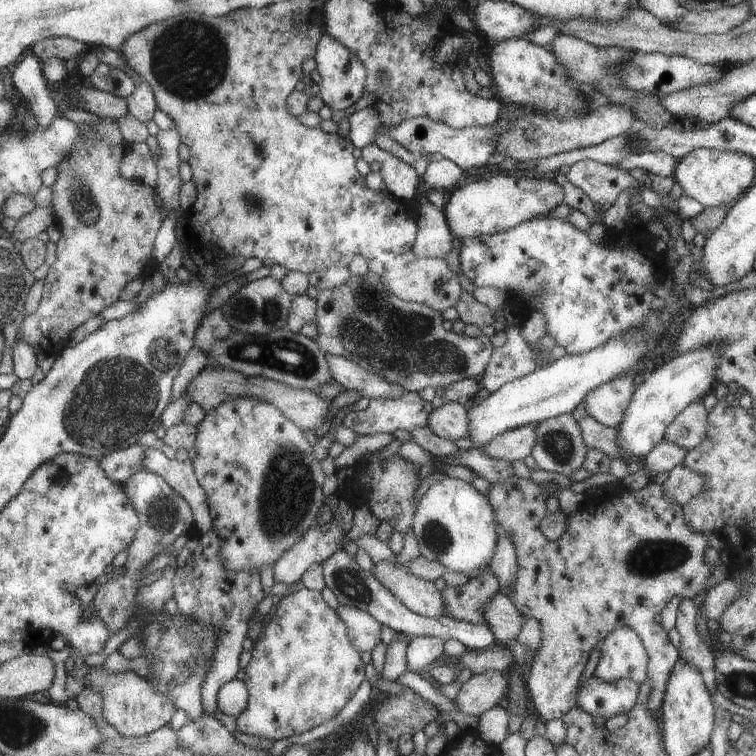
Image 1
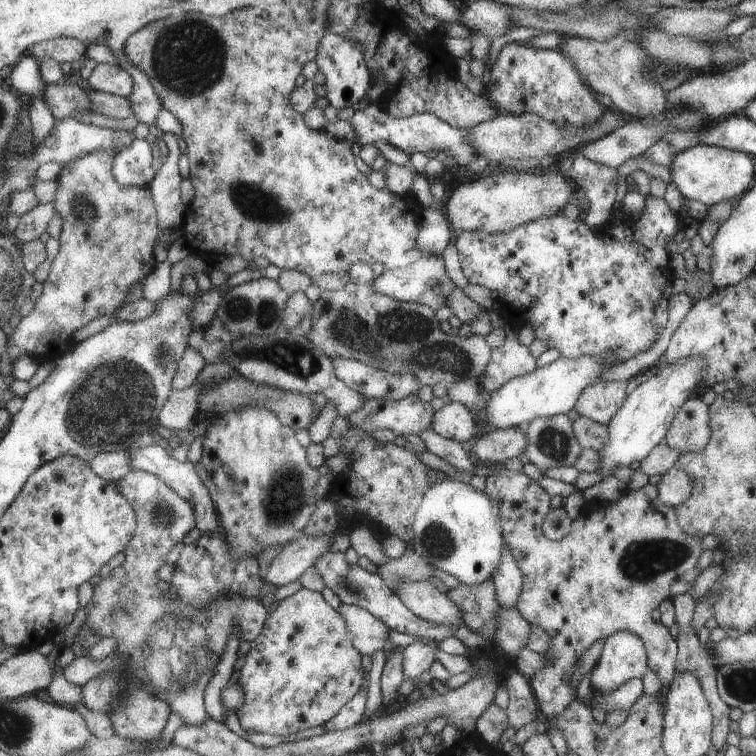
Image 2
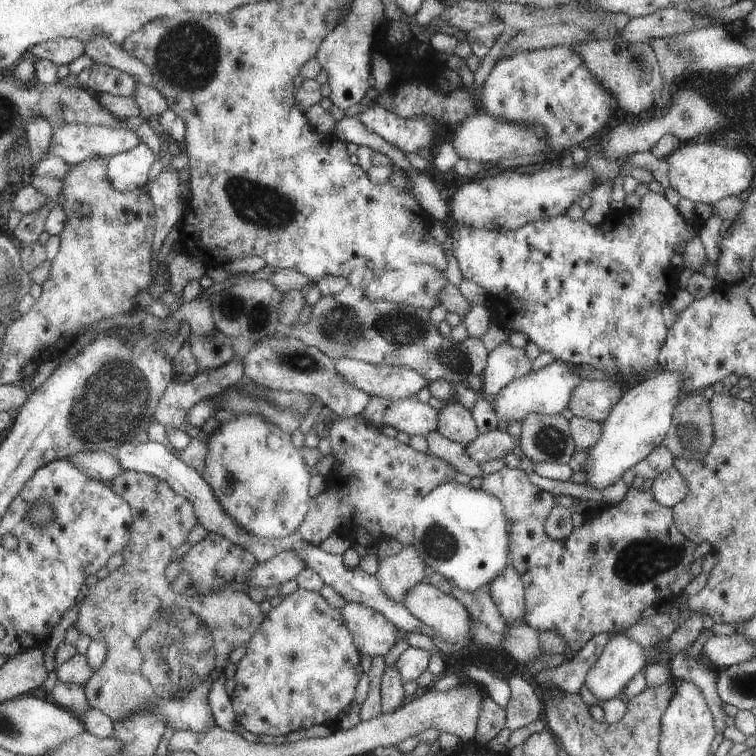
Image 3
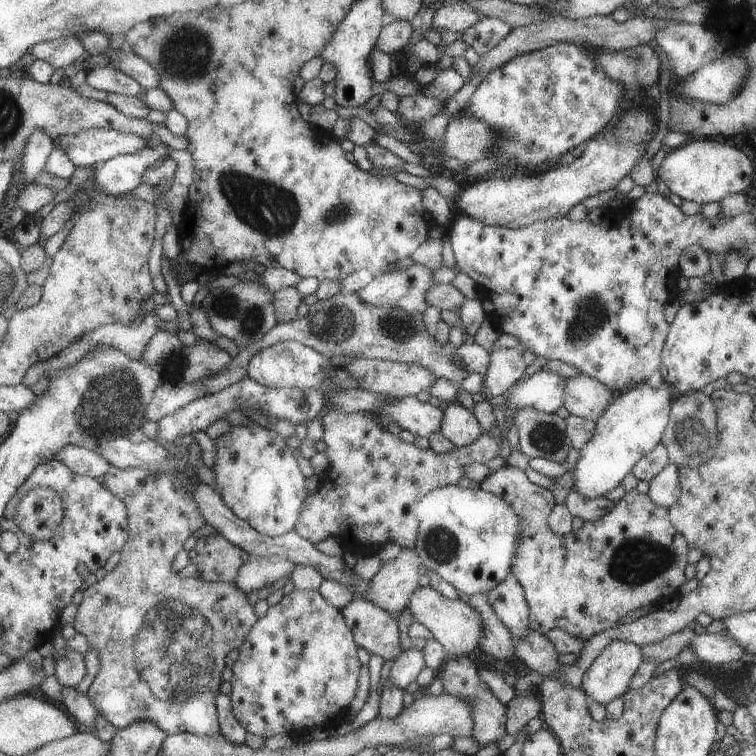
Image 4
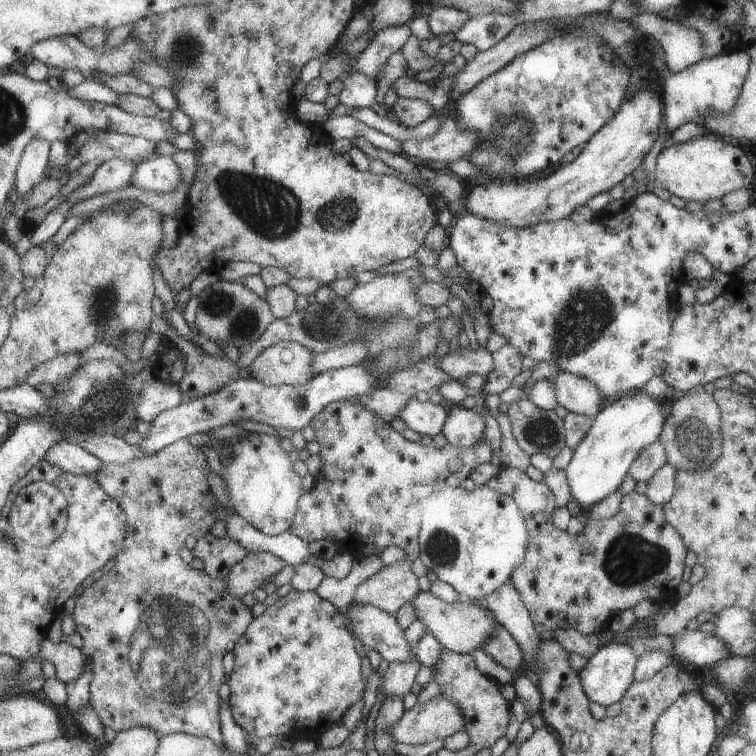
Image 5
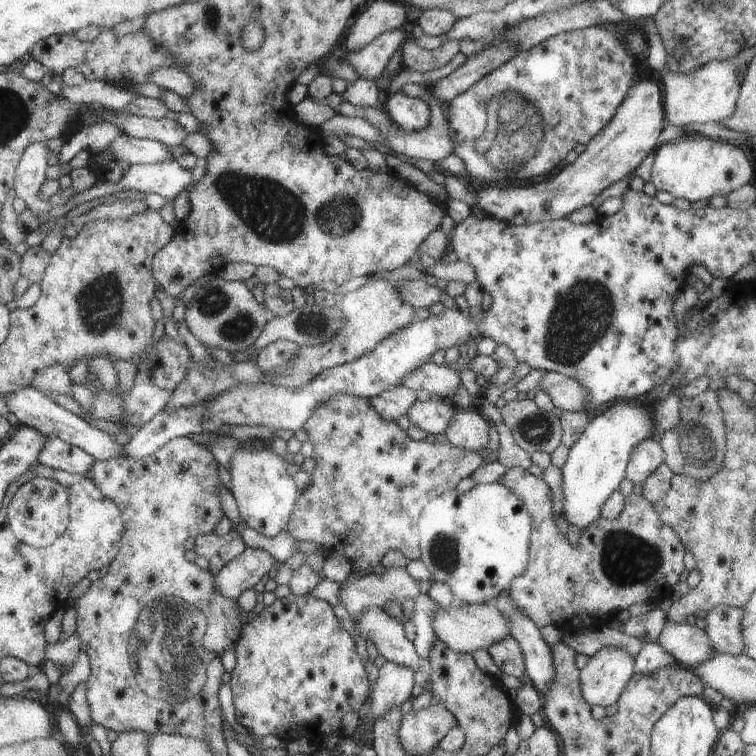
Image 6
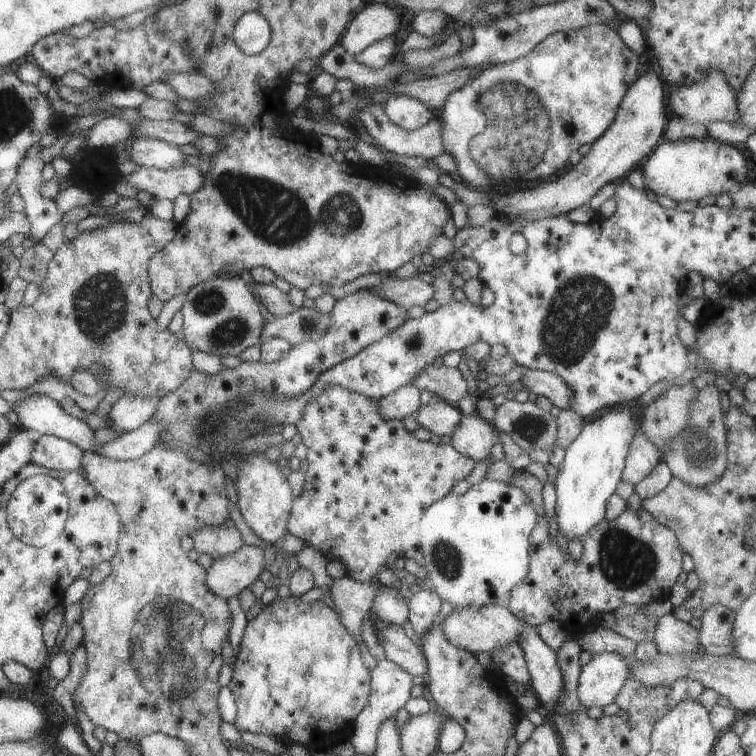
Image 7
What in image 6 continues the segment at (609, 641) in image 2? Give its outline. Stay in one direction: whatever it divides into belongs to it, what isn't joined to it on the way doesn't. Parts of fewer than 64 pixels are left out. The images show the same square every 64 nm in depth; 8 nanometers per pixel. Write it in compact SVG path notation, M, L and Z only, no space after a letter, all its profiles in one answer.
M600 648L579 669L580 690L590 706L609 706L617 702L635 674L635 660L626 650Z

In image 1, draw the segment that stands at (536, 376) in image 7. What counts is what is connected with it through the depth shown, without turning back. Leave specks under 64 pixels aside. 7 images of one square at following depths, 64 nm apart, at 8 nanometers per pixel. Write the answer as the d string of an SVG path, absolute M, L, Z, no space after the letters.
M632 376L617 377L597 386L582 402L589 417L615 429L621 422L634 388Z

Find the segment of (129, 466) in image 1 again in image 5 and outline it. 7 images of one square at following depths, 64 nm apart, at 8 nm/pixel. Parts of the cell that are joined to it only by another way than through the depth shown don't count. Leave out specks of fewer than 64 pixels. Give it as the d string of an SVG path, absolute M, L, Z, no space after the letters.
M67 440L56 442L45 454L43 460L74 475L93 476L103 464L100 458L89 454L84 447L73 442L69 443Z

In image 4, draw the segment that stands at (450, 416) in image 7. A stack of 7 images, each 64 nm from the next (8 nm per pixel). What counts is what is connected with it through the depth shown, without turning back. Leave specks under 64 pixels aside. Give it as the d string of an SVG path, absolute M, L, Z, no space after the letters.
M415 395L395 399L392 403L383 405L382 408L373 409L370 413L377 418L379 414L389 414L392 422L402 430L425 437L440 429L440 422L443 418L441 408L434 407L427 402L420 402Z

